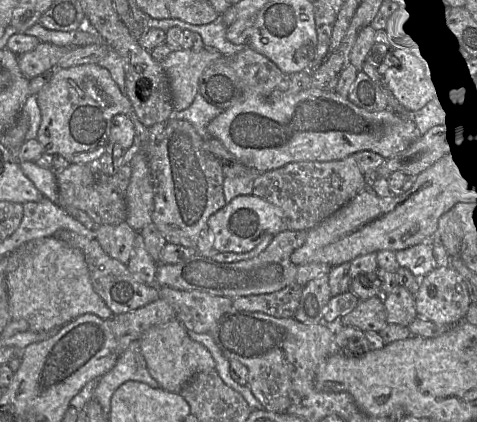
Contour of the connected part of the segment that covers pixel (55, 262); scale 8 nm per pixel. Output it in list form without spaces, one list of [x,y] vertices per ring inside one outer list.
[[[46,237],[31,241],[14,253],[19,254],[19,263],[6,276],[12,321],[24,319],[29,323],[29,331],[51,332],[59,330],[65,324],[84,314],[94,314],[102,319],[112,319],[115,316],[93,289],[88,266],[81,250],[55,237]]]

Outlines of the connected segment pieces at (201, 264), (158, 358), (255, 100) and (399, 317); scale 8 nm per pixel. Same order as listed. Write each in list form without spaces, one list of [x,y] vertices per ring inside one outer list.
[[[285,230],[272,236],[267,247],[256,257],[236,262],[217,262],[210,257],[196,253],[193,257],[177,264],[158,263],[156,280],[158,287],[169,287],[184,291],[201,291],[212,296],[224,296],[231,299],[269,294],[290,285],[305,286],[309,281],[328,275],[332,266],[325,263],[295,265],[290,256],[306,240],[307,231]]]
[[[177,319],[148,329],[141,335],[139,342],[150,375],[166,391],[179,393],[195,375],[215,368],[209,350],[192,340]]]
[[[310,87],[299,92],[274,92],[265,98],[243,95],[232,107],[221,112],[207,126],[212,138],[218,139],[235,158],[251,170],[266,172],[292,162],[330,162],[343,160],[358,152],[374,152],[384,160],[405,151],[417,138],[418,131],[410,118],[397,115],[390,109],[369,112],[352,104],[335,91]]]
[[[397,286],[392,293],[382,296],[387,312],[387,323],[409,326],[418,317],[415,298],[404,287]]]

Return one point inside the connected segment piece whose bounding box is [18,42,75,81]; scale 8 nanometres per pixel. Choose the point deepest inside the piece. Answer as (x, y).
(45, 56)

